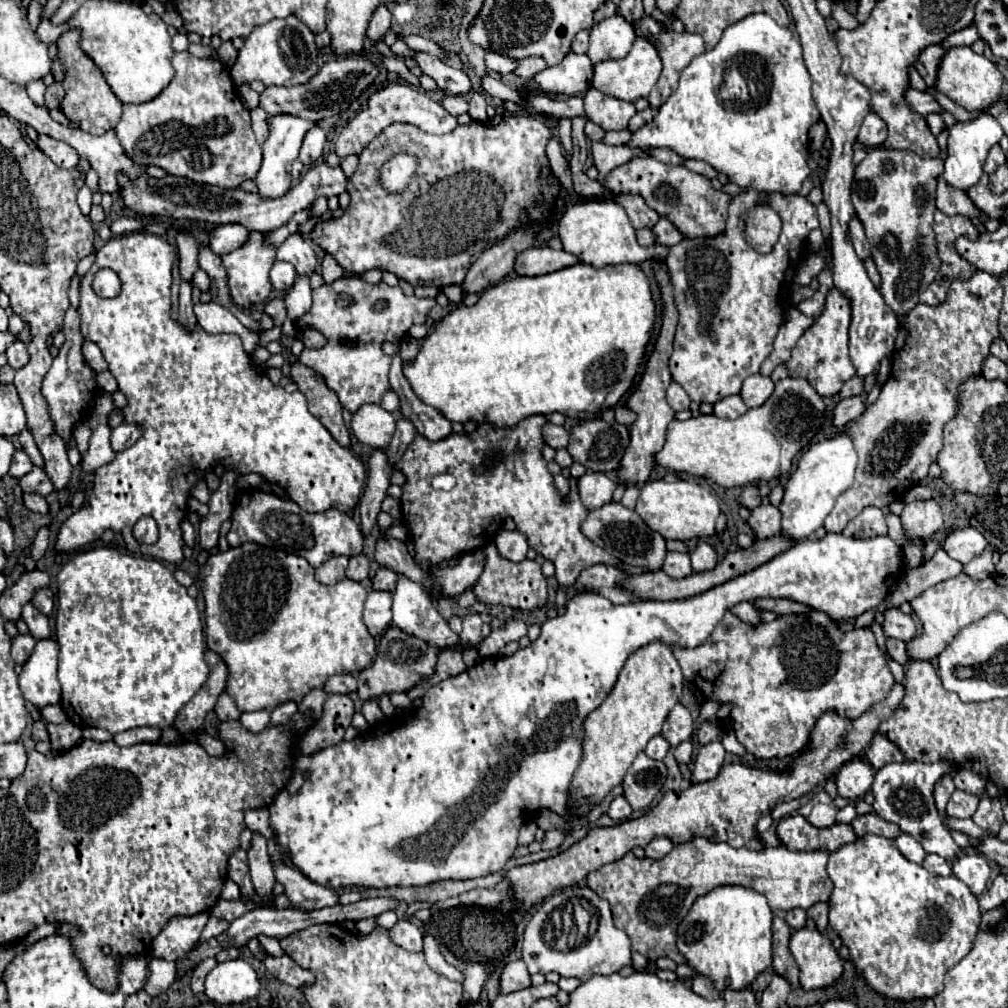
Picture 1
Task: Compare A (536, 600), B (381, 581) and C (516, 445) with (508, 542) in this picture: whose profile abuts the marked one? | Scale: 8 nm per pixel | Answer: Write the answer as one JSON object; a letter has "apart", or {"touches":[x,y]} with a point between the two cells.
{"A":{"touches":[504,557]},"B":"apart","C":{"touches":[524,535]}}

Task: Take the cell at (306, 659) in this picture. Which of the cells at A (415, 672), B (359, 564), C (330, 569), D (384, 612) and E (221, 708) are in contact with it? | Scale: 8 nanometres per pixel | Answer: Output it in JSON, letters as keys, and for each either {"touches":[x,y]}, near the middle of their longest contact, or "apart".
{"A":{"touches":[372,660]},"B":{"touches":[354,579]},"C":{"touches":[325,583]},"D":{"touches":[364,622]},"E":{"touches":[233,701]}}

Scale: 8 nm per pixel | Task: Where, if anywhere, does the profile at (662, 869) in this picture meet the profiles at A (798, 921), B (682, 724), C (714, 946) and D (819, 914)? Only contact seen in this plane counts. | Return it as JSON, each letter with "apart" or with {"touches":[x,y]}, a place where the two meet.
{"A":{"touches":[795,907]},"B":"apart","C":{"touches":[709,891]},"D":{"touches":[815,903]}}

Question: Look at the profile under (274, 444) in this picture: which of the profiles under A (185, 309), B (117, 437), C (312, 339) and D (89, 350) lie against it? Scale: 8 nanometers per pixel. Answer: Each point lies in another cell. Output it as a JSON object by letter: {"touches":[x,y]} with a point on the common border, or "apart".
{"A":{"touches":[185,327]},"B":{"touches":[137,439]},"C":"apart","D":{"touches":[100,351]}}

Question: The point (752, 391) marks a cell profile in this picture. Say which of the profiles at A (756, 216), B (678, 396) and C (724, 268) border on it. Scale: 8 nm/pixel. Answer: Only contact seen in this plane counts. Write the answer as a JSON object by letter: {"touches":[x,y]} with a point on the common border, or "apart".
{"A":"apart","B":"apart","C":{"touches":[745,379]}}

